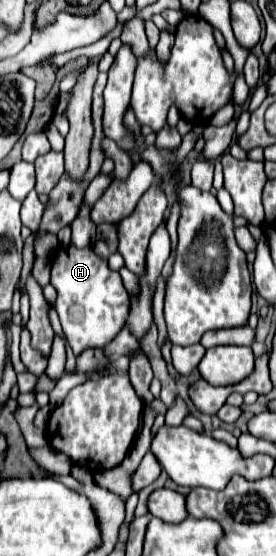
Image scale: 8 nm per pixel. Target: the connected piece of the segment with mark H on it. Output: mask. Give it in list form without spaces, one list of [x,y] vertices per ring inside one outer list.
[[[70,241],[68,247],[62,247],[58,253],[54,253],[50,285],[58,293],[54,309],[60,315],[62,331],[74,355],[78,355],[86,347],[104,347],[126,325],[130,295],[122,285],[120,273],[112,271],[108,267],[108,261],[94,253],[92,245],[78,249]]]

